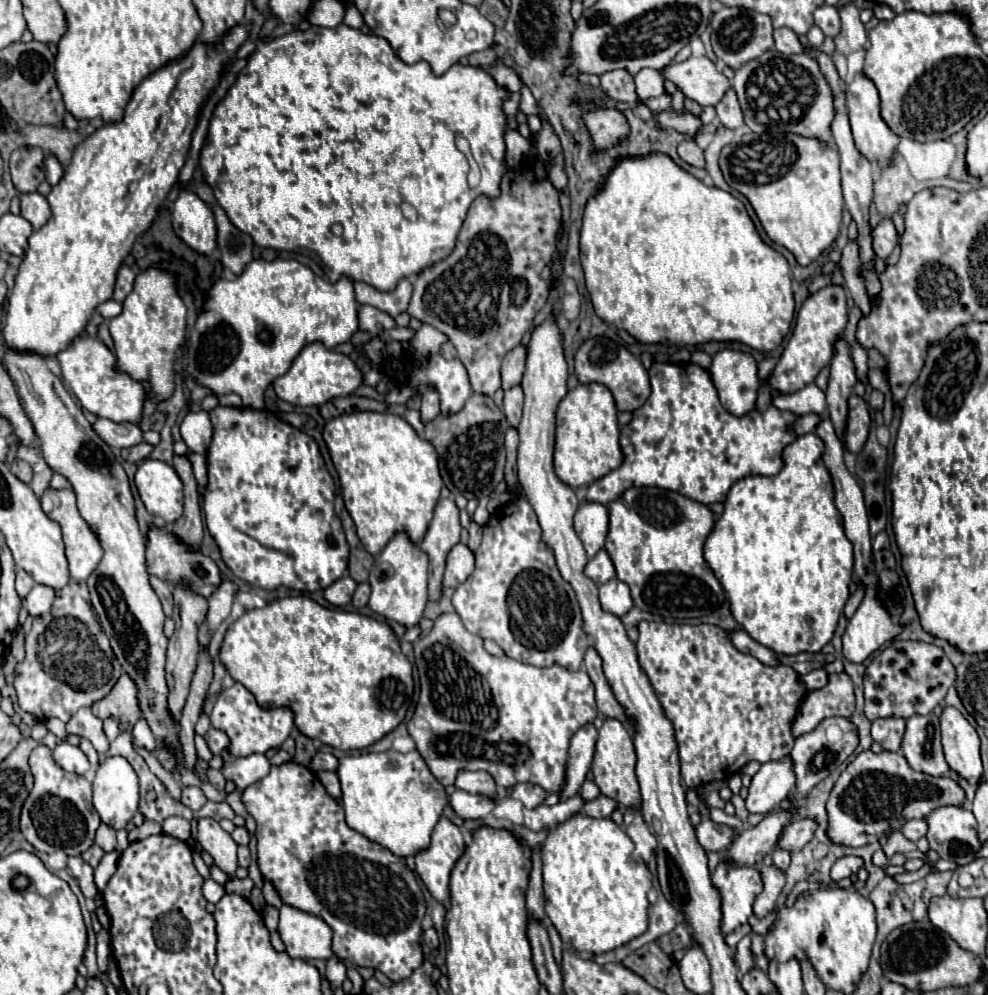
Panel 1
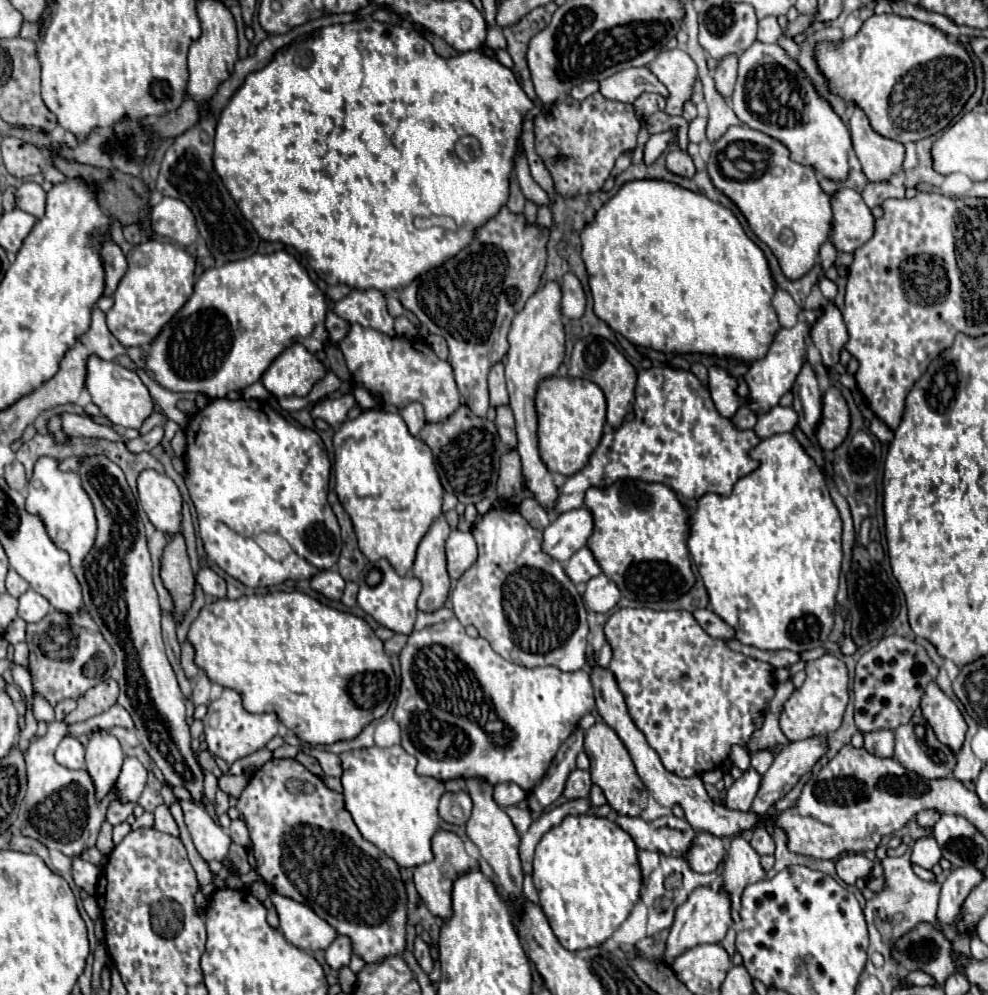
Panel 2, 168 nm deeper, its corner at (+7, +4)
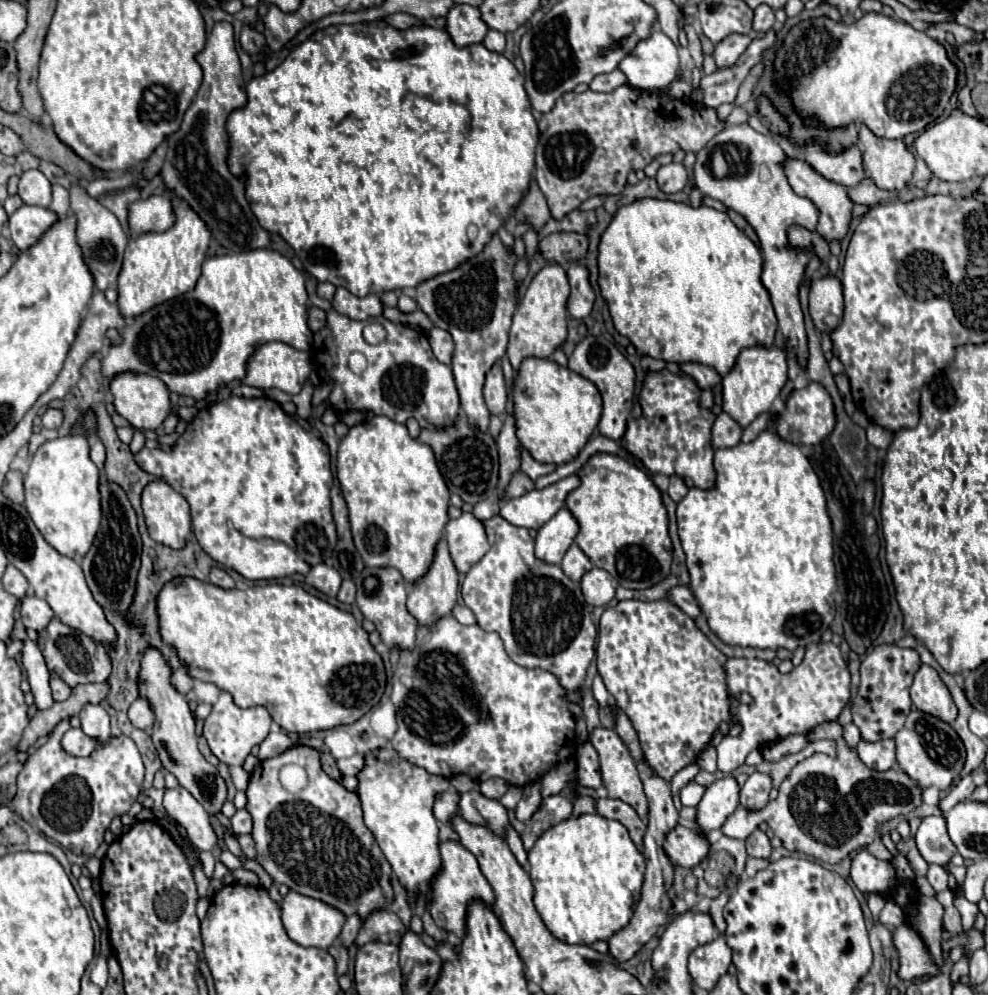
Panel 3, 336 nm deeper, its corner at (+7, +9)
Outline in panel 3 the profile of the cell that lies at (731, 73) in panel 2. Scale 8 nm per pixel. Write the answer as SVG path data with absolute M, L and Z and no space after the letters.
M729 34L727 38L723 38L713 52L717 66L719 68L733 66L739 60L739 56L747 50L749 44L751 44L751 38L747 34Z

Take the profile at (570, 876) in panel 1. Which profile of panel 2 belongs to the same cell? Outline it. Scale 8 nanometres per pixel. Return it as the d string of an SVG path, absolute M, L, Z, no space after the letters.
M593 813L567 815L557 827L549 829L543 835L535 849L533 885L537 887L541 909L547 915L555 937L565 949L577 951L599 947L623 925L623 921L629 917L629 913L639 901L641 867L637 861L637 847L631 835L607 817L597 817Z

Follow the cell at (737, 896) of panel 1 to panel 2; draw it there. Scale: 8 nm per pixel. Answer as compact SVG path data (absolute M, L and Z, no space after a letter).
M697 887L689 899L677 907L677 913L675 913L675 923L671 927L671 933L669 933L669 939L667 939L667 949L663 953L663 959L665 963L673 963L675 957L679 957L685 949L691 949L699 943L721 943L725 939L725 933L727 929L733 925L733 919L731 919L731 895L719 887L719 889L713 889L713 887Z

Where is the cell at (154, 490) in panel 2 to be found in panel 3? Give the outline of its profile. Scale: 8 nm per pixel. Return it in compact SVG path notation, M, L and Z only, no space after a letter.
M155 480L143 490L143 514L147 532L159 544L183 548L191 532L191 514L187 500L169 484Z

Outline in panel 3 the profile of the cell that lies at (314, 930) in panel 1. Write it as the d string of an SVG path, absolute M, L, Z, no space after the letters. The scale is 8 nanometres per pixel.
M293 890L283 898L281 908L289 938L301 946L327 950L339 938L345 922L345 914L337 908Z

